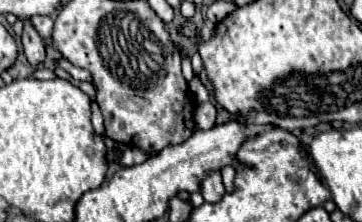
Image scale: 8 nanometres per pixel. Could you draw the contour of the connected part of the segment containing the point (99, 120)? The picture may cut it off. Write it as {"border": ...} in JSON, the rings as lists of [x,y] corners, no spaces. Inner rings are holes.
{"border":[[[91,100],[91,120],[93,120],[93,128],[95,128],[95,132],[97,134],[103,134],[105,132],[105,128],[103,128],[103,116],[101,116],[101,110],[99,110],[99,106],[97,106],[97,102],[95,100]]]}

